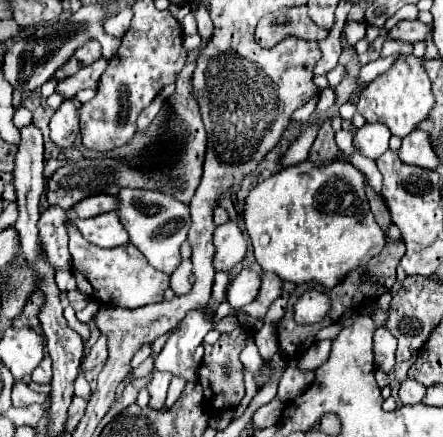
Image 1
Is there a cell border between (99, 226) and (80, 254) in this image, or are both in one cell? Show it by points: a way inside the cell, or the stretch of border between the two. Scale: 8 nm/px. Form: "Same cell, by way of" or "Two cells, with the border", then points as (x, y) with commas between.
Two cells, with the border (69, 220), (74, 224), (74, 227), (78, 228), (78, 231), (85, 237), (85, 240), (96, 244), (98, 247), (115, 248), (130, 242)

